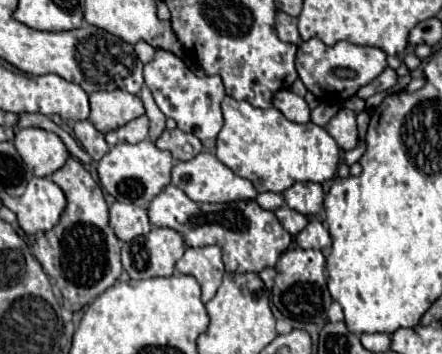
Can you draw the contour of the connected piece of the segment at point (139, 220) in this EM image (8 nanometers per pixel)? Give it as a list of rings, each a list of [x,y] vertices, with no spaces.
[[[115,201],[109,207],[109,217],[111,217],[113,231],[115,231],[117,239],[121,239],[121,241],[129,241],[139,235],[147,235],[151,230],[147,211],[133,203],[127,205],[127,203]]]

